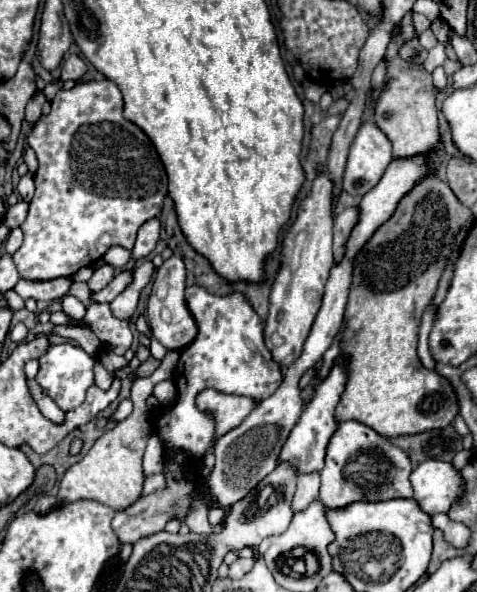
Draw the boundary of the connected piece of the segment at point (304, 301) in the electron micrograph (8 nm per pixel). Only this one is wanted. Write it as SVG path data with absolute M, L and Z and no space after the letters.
M320 171L312 181L310 193L300 201L296 221L284 233L282 259L270 291L270 311L266 317L264 339L274 359L288 367L302 353L314 317L322 305L324 283L332 269L332 225L334 225L334 183L328 171Z

